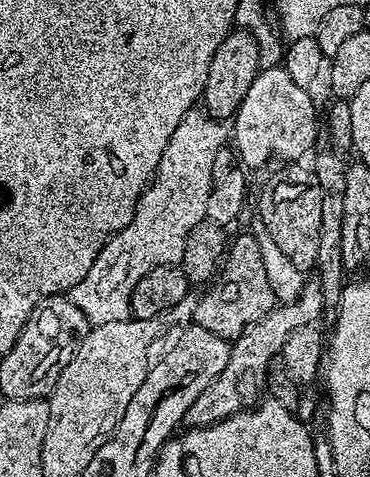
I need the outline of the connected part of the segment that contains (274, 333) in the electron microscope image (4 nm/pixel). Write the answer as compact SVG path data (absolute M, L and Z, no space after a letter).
M312 278L305 283L304 289L293 304L281 303L279 306L270 309L256 324L242 330L242 334L231 341L230 358L226 358L226 366L222 369L222 374L218 374L216 381L210 386L206 386L206 390L202 390L202 394L198 394L194 406L190 406L190 410L186 410L184 424L188 428L206 428L209 424L217 424L219 420L233 416L235 412L251 409L261 399L262 393L265 391L268 367L272 360L279 357L282 346L286 346L286 338L290 338L290 334L294 334L294 330L298 330L298 326L319 321L318 318L324 311L326 311L326 305L320 293L320 281Z

